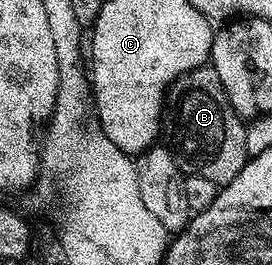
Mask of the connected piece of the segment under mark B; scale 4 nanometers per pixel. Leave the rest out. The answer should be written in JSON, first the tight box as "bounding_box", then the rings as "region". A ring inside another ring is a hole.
{"bounding_box":[164,63,248,187],"region":[[[207,63],[180,75],[170,84],[165,105],[164,133],[174,137],[168,141],[168,148],[174,154],[176,163],[181,167],[183,174],[203,176],[210,179],[219,187],[227,185],[236,175],[240,175],[242,168],[246,166],[248,154],[246,152],[245,135],[247,122],[238,116],[224,87],[220,83],[220,75],[216,75],[214,66]]]}

